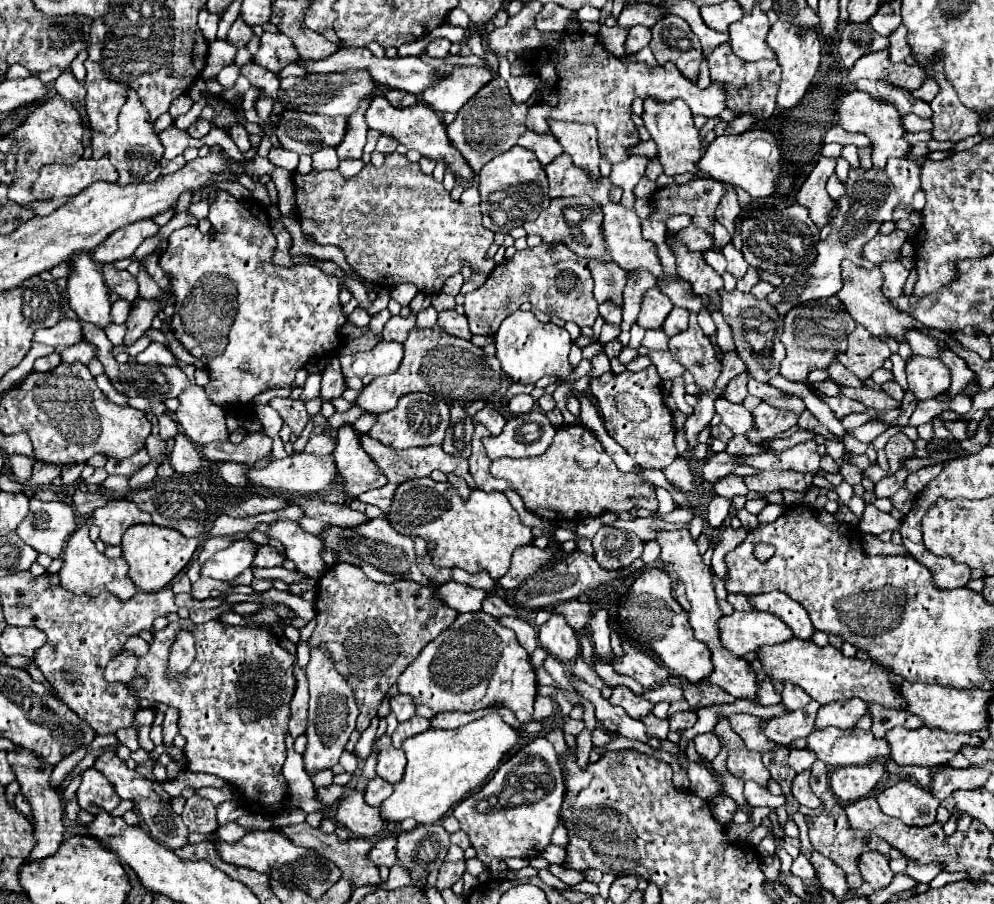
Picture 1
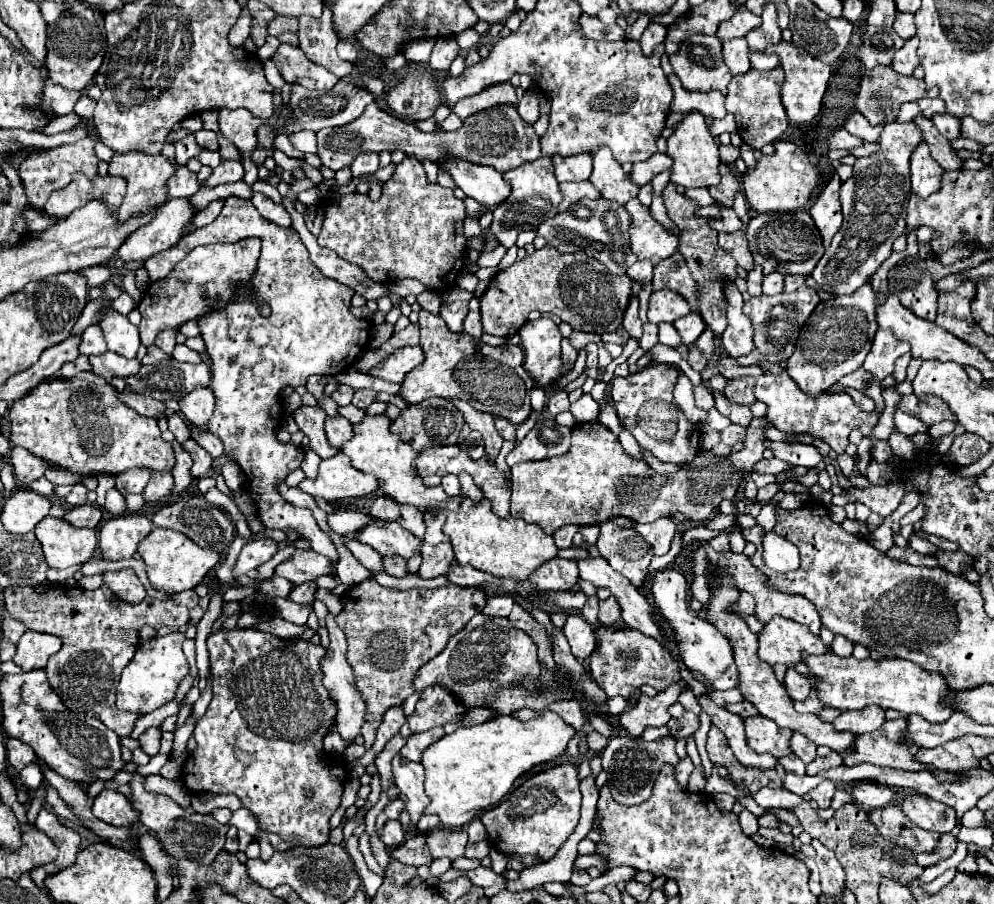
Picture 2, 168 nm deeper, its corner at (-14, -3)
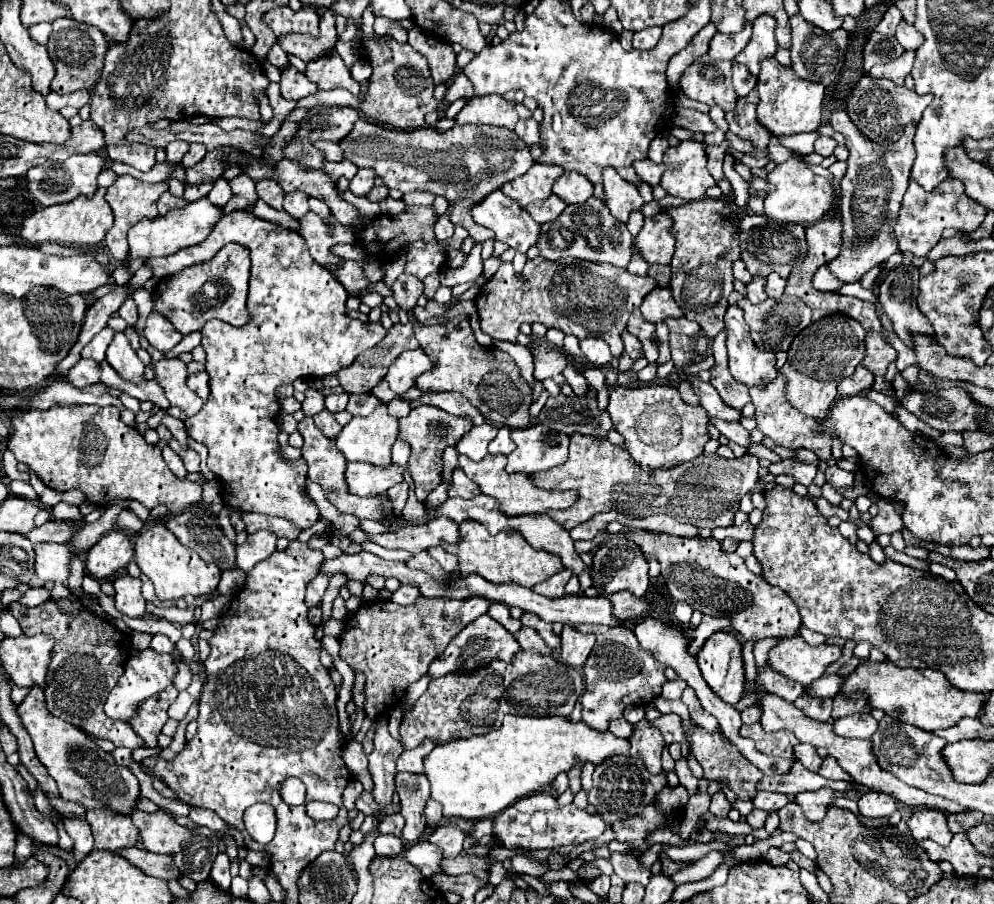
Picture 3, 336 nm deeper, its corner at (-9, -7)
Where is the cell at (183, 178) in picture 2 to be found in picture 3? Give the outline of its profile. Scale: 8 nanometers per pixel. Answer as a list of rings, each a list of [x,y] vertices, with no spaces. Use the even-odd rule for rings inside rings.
[[[164,192],[162,194],[162,198],[158,200],[158,212],[160,212],[160,216],[166,216],[168,212],[172,212],[174,208],[182,208],[186,202],[182,200],[182,198],[176,198],[176,196],[172,196],[170,192]]]

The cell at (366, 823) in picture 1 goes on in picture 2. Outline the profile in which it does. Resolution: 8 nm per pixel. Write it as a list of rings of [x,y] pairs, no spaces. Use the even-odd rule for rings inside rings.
[[[387,820],[387,824],[383,826],[383,832],[381,832],[381,840],[391,848],[395,844],[403,842],[403,828],[401,828],[399,820]]]

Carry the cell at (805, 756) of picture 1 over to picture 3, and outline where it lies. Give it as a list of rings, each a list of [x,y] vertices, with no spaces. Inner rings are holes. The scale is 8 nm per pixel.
[[[832,756],[824,758],[824,764],[822,764],[822,768],[820,768],[818,774],[824,776],[824,778],[828,778],[828,780],[844,780],[844,782],[852,782],[850,774],[848,774],[842,766],[838,766],[836,760],[834,760]]]

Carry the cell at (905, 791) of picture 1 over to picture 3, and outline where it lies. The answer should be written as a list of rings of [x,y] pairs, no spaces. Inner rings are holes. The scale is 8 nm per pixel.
[[[928,808],[916,810],[908,820],[908,828],[918,842],[934,840],[940,846],[948,846],[952,840],[952,832],[948,830],[946,824],[946,814],[940,810],[928,810]]]

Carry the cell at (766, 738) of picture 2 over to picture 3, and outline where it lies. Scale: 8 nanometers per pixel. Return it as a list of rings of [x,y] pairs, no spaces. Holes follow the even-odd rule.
[[[750,724],[740,728],[740,736],[752,738],[756,742],[756,748],[768,756],[780,756],[780,758],[794,758],[794,746],[798,744],[798,738],[792,732],[778,730],[778,732],[764,732],[760,724]]]

